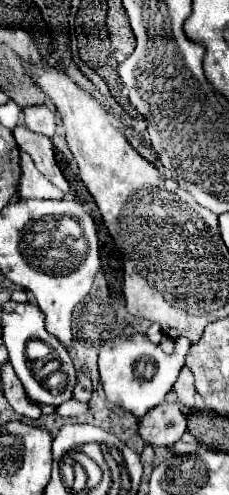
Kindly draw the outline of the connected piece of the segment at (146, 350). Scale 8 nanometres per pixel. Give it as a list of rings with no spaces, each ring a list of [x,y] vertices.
[[[145,334],[119,336],[107,340],[99,350],[99,374],[101,374],[101,386],[107,400],[131,412],[137,418],[145,416],[151,408],[161,404],[167,392],[177,382],[177,376],[185,366],[185,357],[192,345],[185,337],[176,339],[174,343],[173,352],[165,354],[161,346],[153,344]]]

